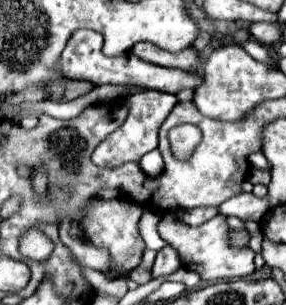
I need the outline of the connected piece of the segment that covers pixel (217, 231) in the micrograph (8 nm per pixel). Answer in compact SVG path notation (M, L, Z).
M161 211L157 231L159 231L161 239L165 239L169 245L173 245L179 251L183 265L187 269L199 273L203 283L217 283L217 281L225 281L225 279L241 279L241 277L247 277L255 271L255 263L253 263L255 253L249 247L235 249L235 247L229 245L229 241L227 241L229 227L227 227L223 215L217 215L217 217L213 217L211 221L203 223L199 227L189 227L173 211Z

